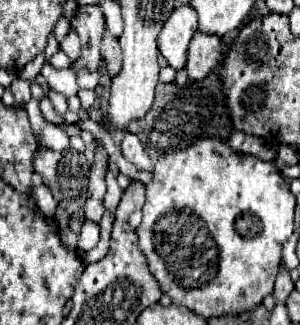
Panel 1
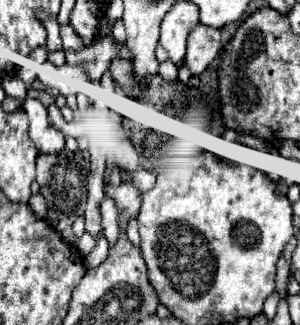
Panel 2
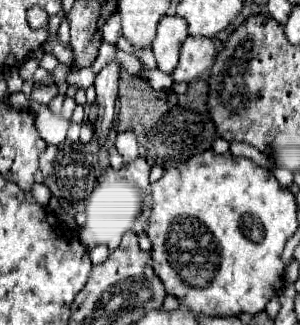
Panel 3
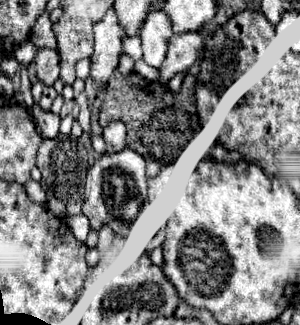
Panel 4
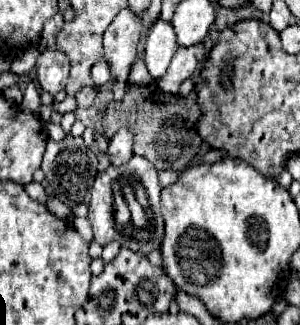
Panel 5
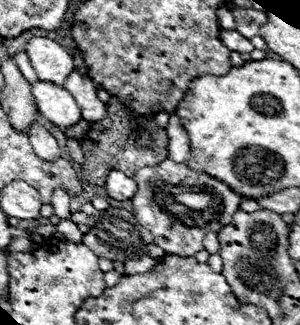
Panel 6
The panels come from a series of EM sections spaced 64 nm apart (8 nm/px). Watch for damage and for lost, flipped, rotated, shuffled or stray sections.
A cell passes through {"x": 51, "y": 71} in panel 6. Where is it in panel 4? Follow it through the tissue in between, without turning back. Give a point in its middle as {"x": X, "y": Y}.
{"x": 190, "y": 5}

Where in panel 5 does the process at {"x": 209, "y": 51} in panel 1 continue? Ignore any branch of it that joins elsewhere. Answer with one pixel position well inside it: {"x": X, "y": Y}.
{"x": 187, "y": 61}

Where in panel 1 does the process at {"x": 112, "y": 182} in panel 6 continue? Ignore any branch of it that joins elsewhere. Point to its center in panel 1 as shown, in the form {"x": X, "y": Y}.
{"x": 132, "y": 147}

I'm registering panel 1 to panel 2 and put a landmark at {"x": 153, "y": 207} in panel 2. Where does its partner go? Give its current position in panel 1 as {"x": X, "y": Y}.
{"x": 157, "y": 199}

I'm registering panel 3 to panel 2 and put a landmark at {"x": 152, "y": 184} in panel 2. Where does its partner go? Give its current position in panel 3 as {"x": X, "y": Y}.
{"x": 155, "y": 177}

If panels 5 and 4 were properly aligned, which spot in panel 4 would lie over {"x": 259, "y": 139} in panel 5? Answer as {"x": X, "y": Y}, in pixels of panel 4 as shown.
{"x": 265, "y": 144}

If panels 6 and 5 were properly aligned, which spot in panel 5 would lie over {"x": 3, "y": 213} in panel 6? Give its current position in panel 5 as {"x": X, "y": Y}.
{"x": 32, "y": 61}

